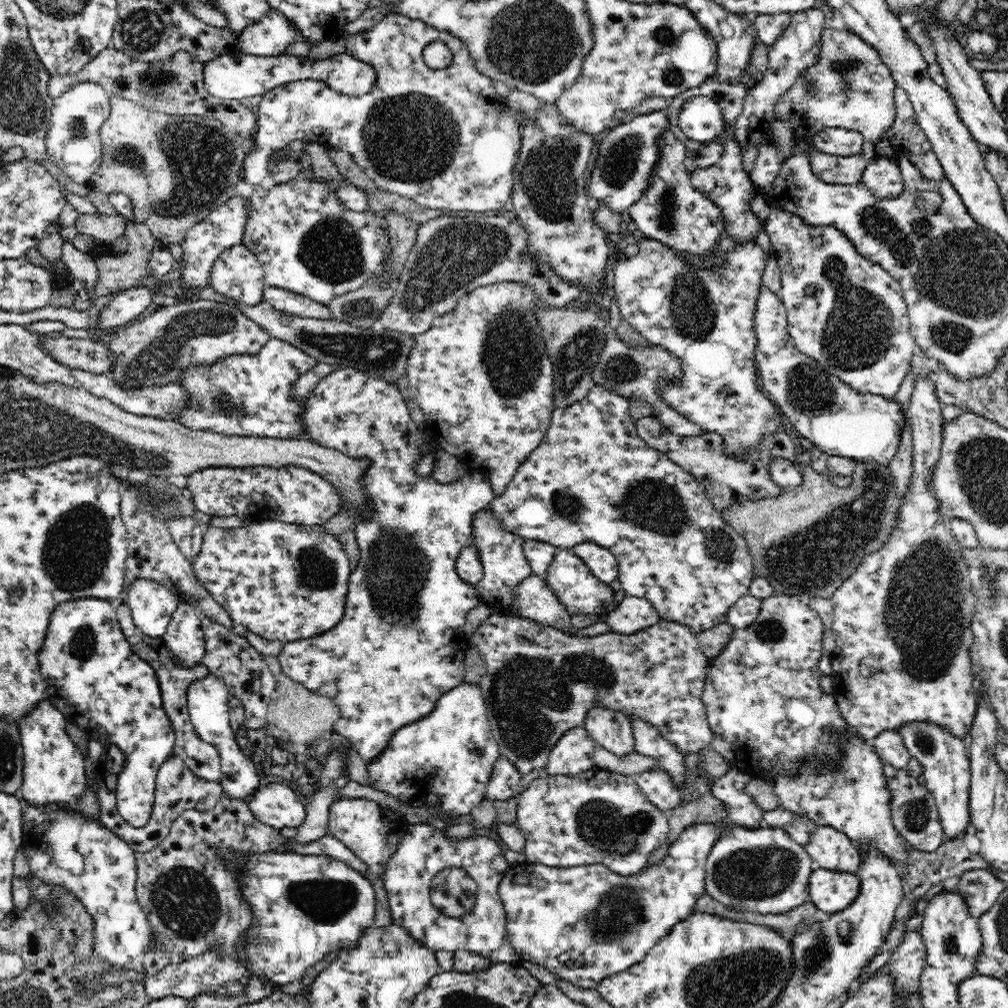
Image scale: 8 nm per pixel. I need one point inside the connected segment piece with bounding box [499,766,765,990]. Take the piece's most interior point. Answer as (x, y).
(584, 924)

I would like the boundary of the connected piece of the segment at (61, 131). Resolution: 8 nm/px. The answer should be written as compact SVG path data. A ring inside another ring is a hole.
M80 81L72 85L62 96L53 99L51 117L45 136L48 155L74 182L87 184L100 168L103 144L99 137L100 127L110 114L110 95L100 84Z

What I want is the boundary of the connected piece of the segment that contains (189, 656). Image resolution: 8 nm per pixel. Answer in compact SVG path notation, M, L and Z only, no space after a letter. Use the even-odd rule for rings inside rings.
M186 602L178 605L170 618L166 634L161 637L178 665L195 667L201 664L205 640L200 615L192 605Z

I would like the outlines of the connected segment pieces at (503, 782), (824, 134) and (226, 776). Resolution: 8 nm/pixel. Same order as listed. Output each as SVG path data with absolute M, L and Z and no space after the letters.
M504 757L494 763L491 775L485 797L492 801L508 800L514 797L520 779L523 777L523 774L514 766L514 763Z
M826 127L814 136L814 147L832 156L852 156L861 151L863 136L854 130Z
M212 673L206 677L192 682L187 688L187 709L190 721L198 733L198 737L204 742L214 745L220 753L221 775L219 784L224 794L229 798L238 798L246 801L252 798L252 794L260 787L259 774L257 770L258 758L248 758L240 749L236 740L236 726L232 724L229 717L229 697L226 685Z

